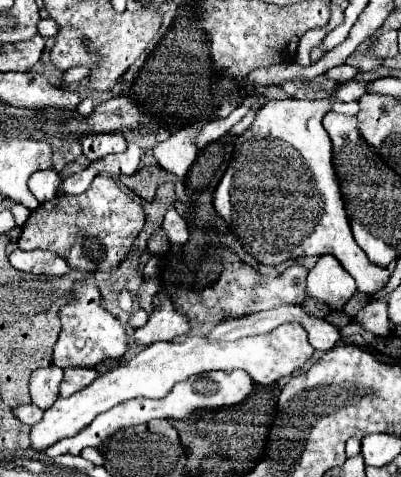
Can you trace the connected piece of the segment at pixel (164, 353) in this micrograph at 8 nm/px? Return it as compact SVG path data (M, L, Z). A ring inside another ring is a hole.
M283 323L277 329L261 335L243 337L237 341L215 341L209 337L195 337L187 341L161 341L149 345L145 351L129 359L125 365L117 365L115 369L101 373L91 385L77 391L75 395L63 399L59 397L43 415L43 421L33 425L31 429L31 445L29 449L37 453L45 453L47 447L55 445L65 437L73 437L83 431L97 415L113 409L135 397L161 399L165 397L177 381L185 381L191 375L199 375L205 371L233 371L243 369L255 383L269 385L281 379L283 375L291 375L297 367L301 367L311 355L313 347L307 341L307 331L301 323Z

